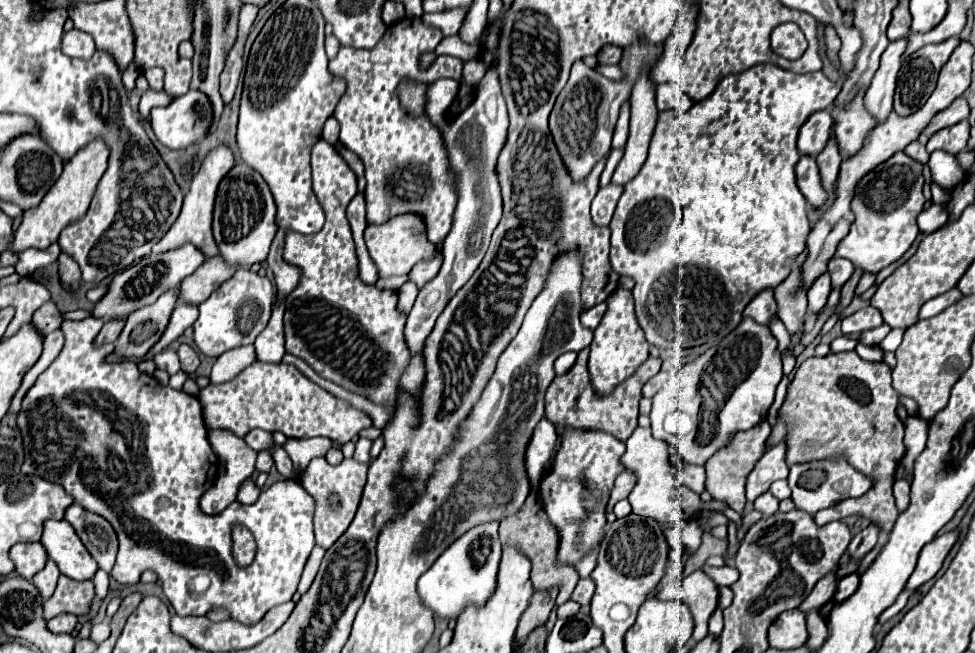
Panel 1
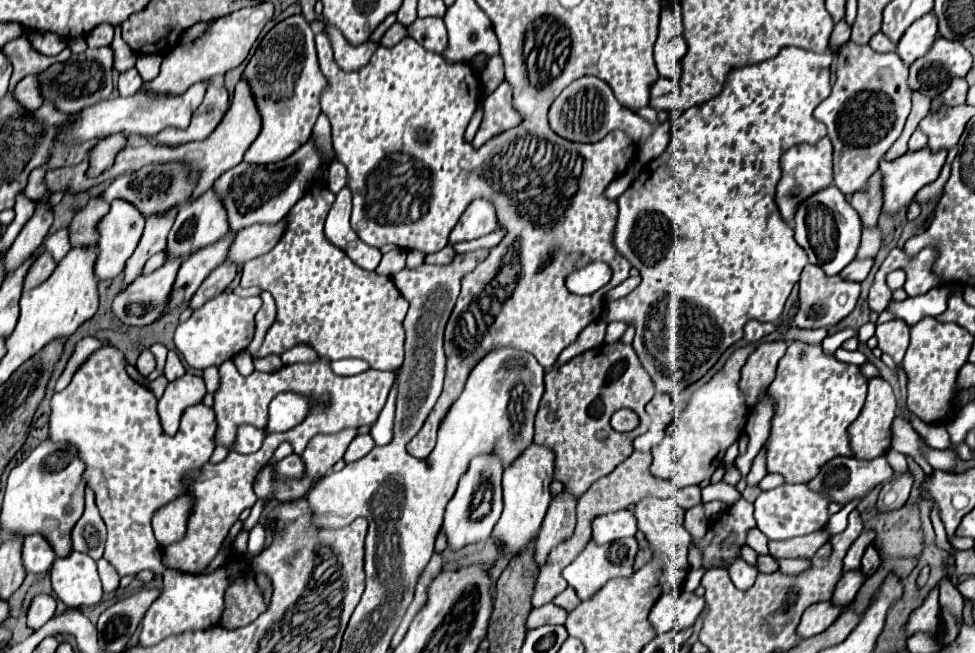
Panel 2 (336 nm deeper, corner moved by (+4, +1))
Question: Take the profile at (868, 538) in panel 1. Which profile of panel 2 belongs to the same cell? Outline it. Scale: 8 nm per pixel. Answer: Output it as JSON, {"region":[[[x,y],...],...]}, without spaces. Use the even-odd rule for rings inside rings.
{"region":[[[909,473],[901,475],[899,479],[887,481],[879,493],[877,511],[893,511],[897,507],[903,507],[909,497],[911,487],[913,487],[913,477]]]}

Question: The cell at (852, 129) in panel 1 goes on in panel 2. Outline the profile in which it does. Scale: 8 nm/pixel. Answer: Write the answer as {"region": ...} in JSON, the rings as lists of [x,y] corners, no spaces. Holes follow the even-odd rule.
{"region":[[[847,41],[837,51],[837,79],[831,95],[817,105],[815,117],[827,125],[827,137],[833,143],[833,183],[849,197],[859,189],[865,189],[869,175],[877,169],[879,159],[899,139],[905,119],[911,109],[911,93],[907,89],[907,67],[901,57],[891,53],[877,53],[869,45],[857,45]]]}

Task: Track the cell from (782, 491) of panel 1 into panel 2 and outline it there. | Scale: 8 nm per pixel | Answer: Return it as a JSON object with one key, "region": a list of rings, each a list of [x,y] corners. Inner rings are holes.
{"region":[[[781,485],[777,489],[765,491],[755,499],[755,519],[757,527],[769,537],[769,539],[789,539],[797,535],[807,535],[811,531],[817,531],[825,527],[829,521],[827,505],[829,497],[821,493],[813,493],[807,485]]]}

